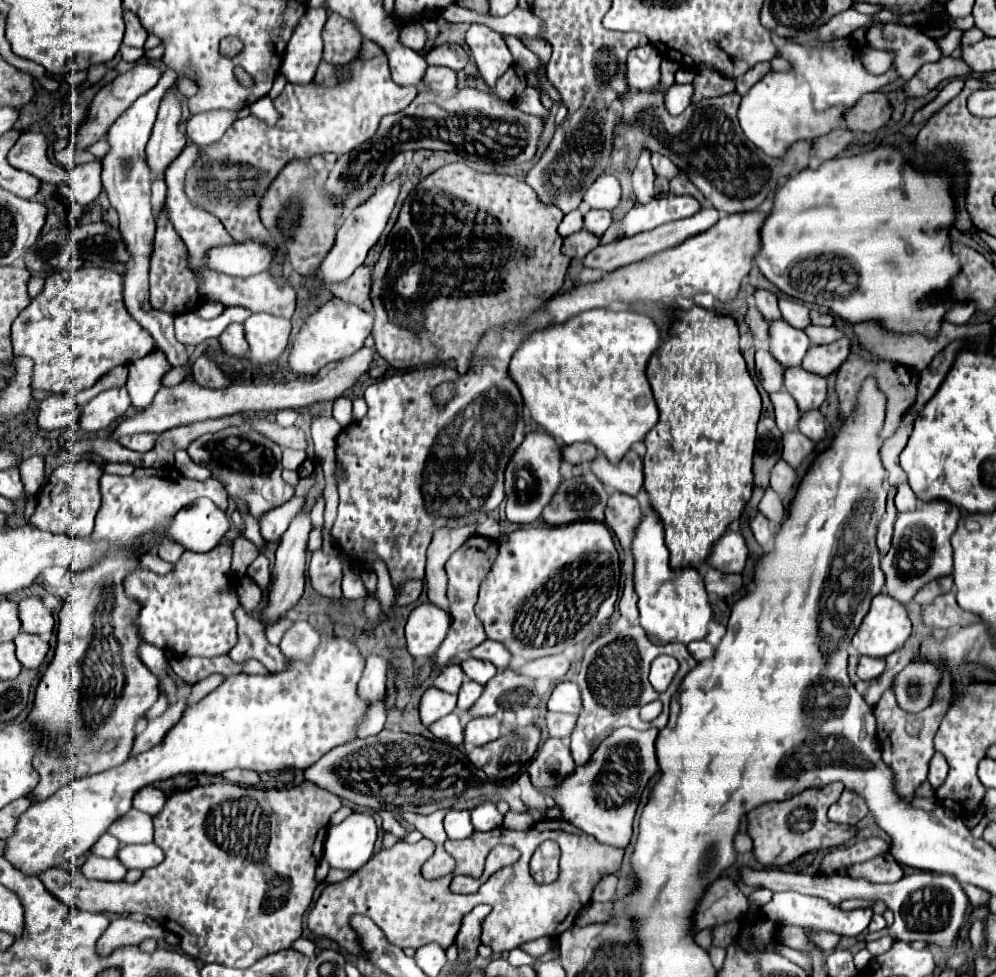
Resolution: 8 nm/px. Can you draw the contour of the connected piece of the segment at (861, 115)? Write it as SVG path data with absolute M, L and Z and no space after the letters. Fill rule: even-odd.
M865 93L853 107L843 113L845 129L853 133L875 133L891 117L891 105L883 93Z

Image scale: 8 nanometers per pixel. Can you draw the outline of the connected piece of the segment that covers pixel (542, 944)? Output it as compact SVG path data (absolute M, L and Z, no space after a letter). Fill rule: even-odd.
M543 937L543 939L537 939L537 941L529 941L527 945L521 945L523 951L527 951L527 953L531 953L531 955L535 955L535 957L553 951L555 947L559 947L557 937L547 937L547 939Z

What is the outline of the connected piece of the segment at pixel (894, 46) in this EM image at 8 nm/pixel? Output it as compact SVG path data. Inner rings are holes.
M897 23L873 25L865 39L873 49L897 53L891 67L903 81L909 81L925 63L935 63L941 59L939 47L919 27L905 27Z

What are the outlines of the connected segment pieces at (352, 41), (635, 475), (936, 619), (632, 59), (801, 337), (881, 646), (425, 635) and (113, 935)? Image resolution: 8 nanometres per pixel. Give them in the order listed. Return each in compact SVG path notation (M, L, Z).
M331 13L323 27L323 59L333 65L349 63L357 57L361 47L359 31L337 13Z
M633 449L627 451L617 465L609 463L607 457L599 453L595 461L591 461L591 471L611 491L637 495L637 491L643 487L643 461Z
M945 593L939 595L933 603L925 605L921 609L921 619L923 625L929 629L955 629L955 627L967 627L975 621L979 621L979 617L975 613L967 613L963 611L957 601L955 601L955 593Z
M653 45L633 49L627 57L627 83L631 89L653 91L661 77L661 55Z
M783 319L771 321L769 351L781 365L785 365L785 367L801 365L807 349L809 349L809 337L801 329L791 327Z
M879 593L879 595L871 601L871 609L869 609L869 613L865 615L859 631L857 631L855 637L853 637L853 647L855 647L861 655L883 659L883 657L891 655L893 651L901 649L901 647L905 645L905 641L909 639L909 635L911 635L911 621L909 621L909 617L907 617L905 607L903 607L899 601L895 601L893 597Z
M433 603L417 605L405 625L407 649L413 657L429 657L443 643L449 631L449 617Z
M111 917L111 925L101 935L97 949L101 957L109 957L109 953L119 947L141 945L145 939L155 939L157 943L163 943L165 937L167 933L159 925L151 925L147 921L135 923L127 917Z

